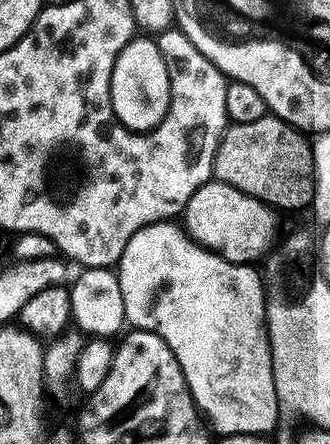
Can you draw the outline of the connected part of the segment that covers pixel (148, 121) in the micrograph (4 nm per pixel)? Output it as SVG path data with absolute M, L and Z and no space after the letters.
M136 34L117 54L111 75L111 105L113 114L130 132L152 132L167 116L171 105L169 70L161 58L158 39Z

